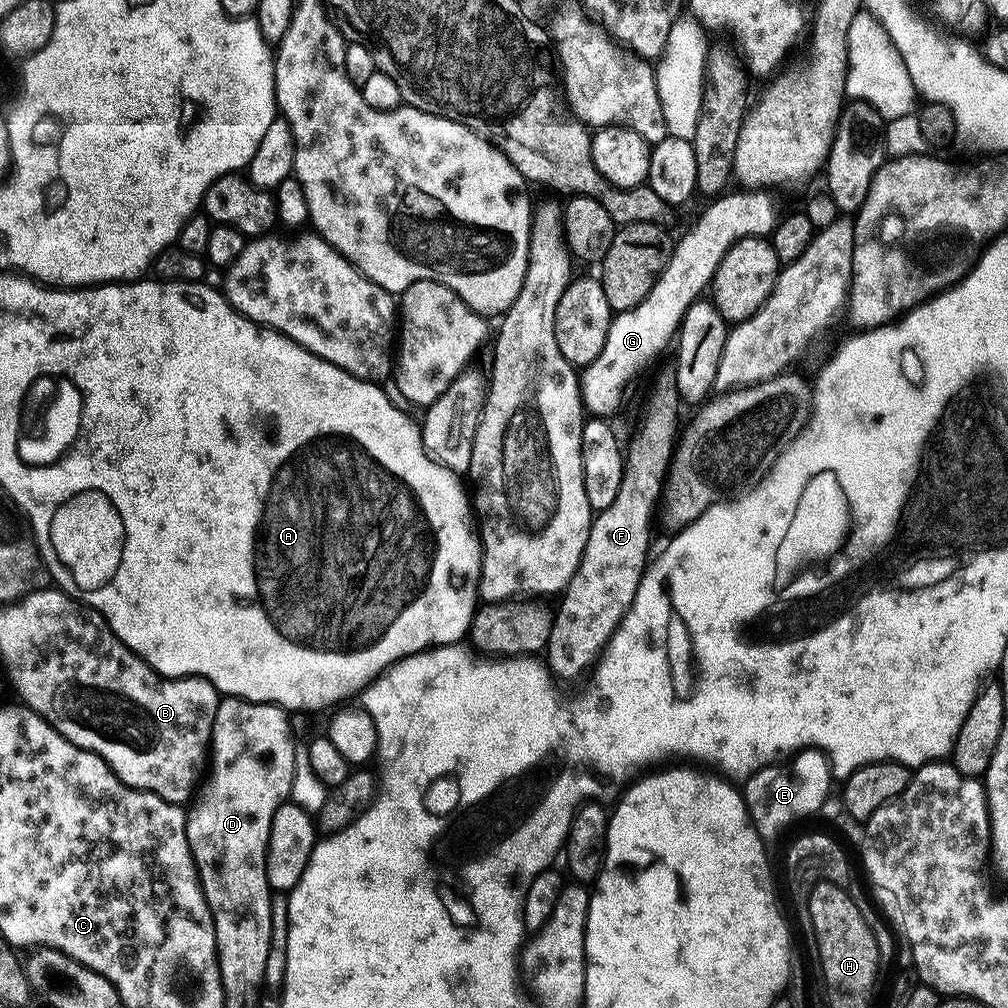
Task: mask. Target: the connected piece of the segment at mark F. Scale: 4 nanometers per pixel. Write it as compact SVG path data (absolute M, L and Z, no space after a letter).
M625 463L622 487L614 503L593 515L578 570L568 579L559 597L560 609L557 607L554 612L546 662L557 677L576 676L595 665L620 619L634 602L634 594L650 563L648 539L652 536L652 515L655 512L657 515L668 469L669 466L649 469Z

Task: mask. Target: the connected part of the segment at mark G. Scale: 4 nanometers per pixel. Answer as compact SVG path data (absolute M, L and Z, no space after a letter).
M762 190L739 191L717 195L709 203L713 204L693 222L692 229L681 240L675 241L670 258L654 282L650 294L646 294L646 298L642 298L642 302L638 302L638 306L629 312L613 315L602 354L598 354L594 362L583 365L579 373L580 396L584 400L585 409L593 417L612 418L619 410L628 383L643 368L650 367L656 355L671 340L673 343L686 310L690 310L690 306L705 295L706 289L716 277L722 258L736 245L736 241L747 236L771 237L778 213L772 209L772 202L767 197L769 195Z

